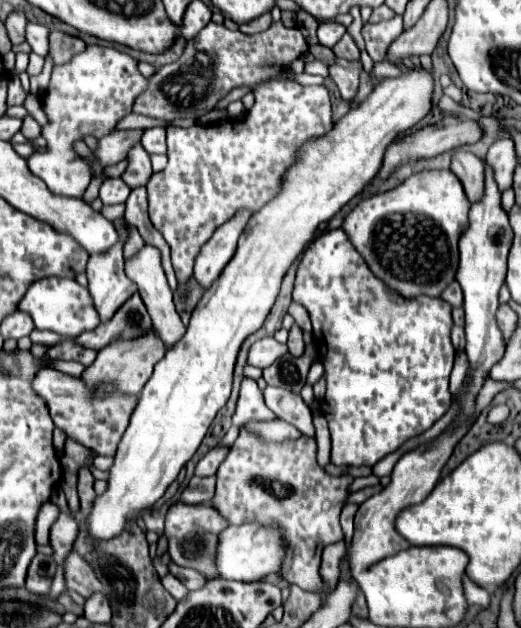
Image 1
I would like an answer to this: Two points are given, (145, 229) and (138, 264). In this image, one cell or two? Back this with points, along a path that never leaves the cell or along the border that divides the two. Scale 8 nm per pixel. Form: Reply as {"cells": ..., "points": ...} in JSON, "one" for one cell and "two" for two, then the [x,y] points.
{"cells":"two","points":[[145,244],[152,245],[160,249],[162,266],[164,267],[164,272],[166,273],[167,281],[169,284]]}

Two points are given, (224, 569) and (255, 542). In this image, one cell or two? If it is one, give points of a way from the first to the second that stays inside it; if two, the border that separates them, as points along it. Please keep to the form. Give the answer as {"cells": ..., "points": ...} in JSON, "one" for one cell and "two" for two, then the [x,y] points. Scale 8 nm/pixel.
{"cells":"one","points":[[244,555]]}

